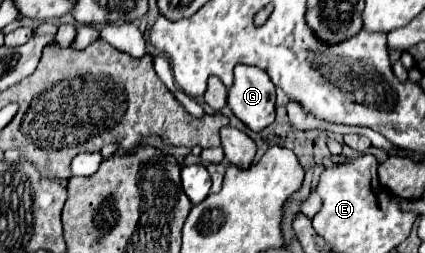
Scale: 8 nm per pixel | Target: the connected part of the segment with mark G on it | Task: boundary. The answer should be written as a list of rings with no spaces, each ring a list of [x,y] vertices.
[[[238,65],[234,85],[228,89],[228,107],[252,131],[262,131],[274,121],[276,87],[260,67]]]

